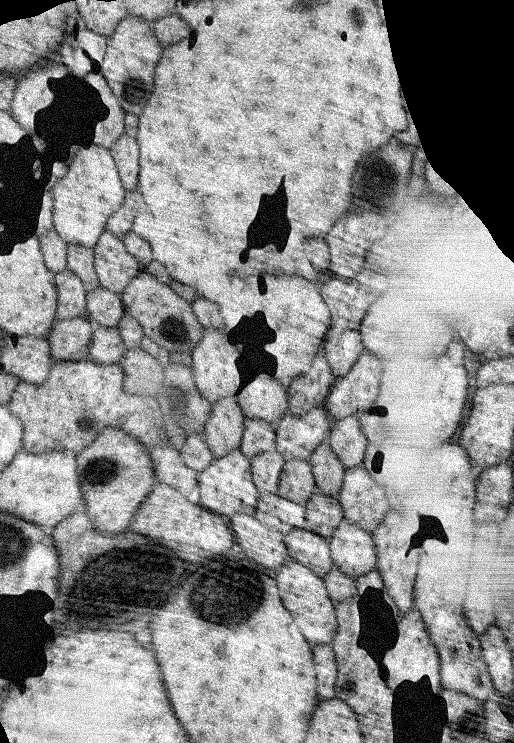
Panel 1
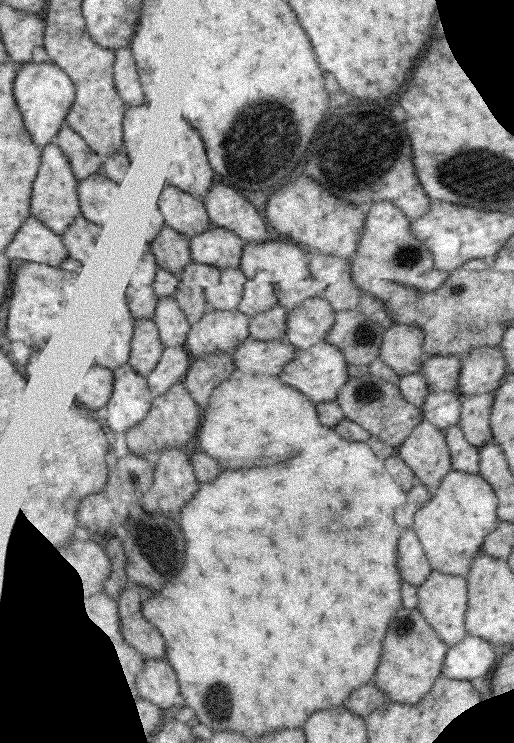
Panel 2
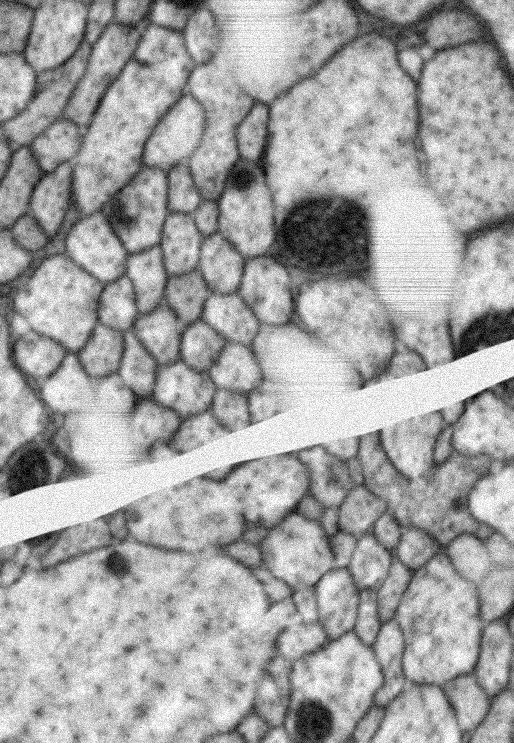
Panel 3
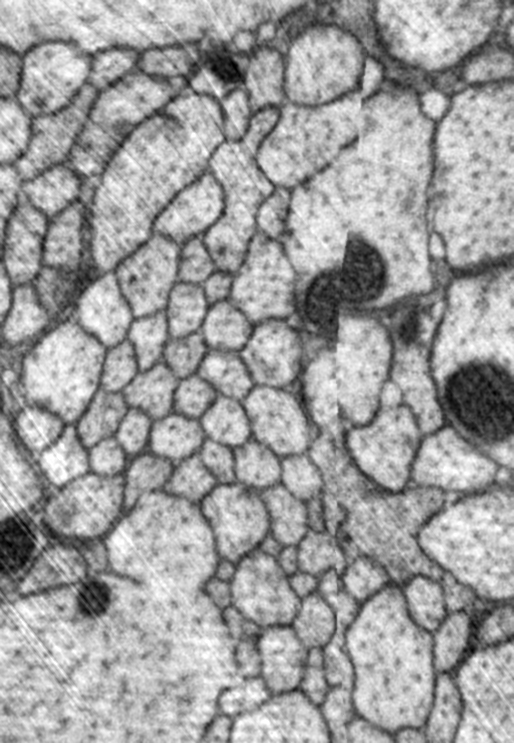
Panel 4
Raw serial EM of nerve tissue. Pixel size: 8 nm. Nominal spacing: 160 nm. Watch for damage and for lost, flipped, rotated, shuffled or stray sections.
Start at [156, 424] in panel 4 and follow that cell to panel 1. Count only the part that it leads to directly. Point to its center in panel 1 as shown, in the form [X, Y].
[293, 438]

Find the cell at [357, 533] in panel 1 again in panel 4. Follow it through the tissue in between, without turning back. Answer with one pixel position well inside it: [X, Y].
[185, 309]

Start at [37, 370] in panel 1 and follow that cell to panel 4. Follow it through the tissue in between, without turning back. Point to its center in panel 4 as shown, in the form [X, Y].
[424, 600]

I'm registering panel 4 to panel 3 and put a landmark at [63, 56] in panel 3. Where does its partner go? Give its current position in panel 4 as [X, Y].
[56, 100]

